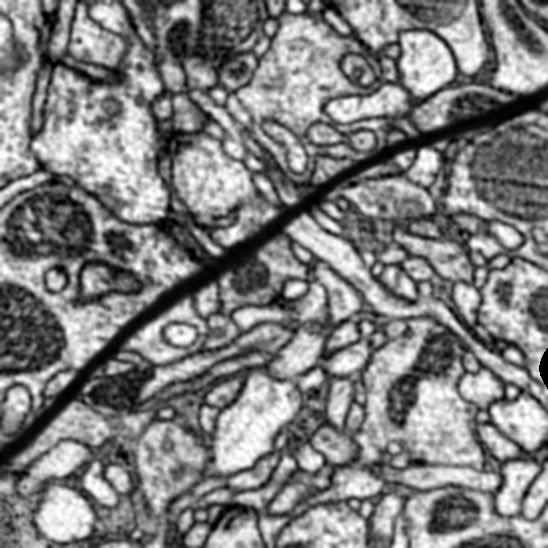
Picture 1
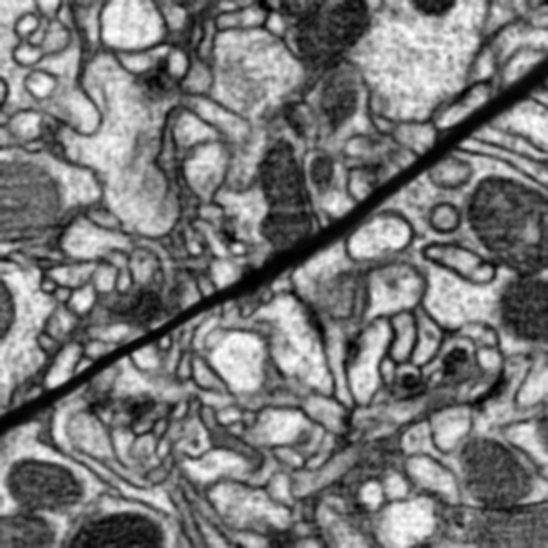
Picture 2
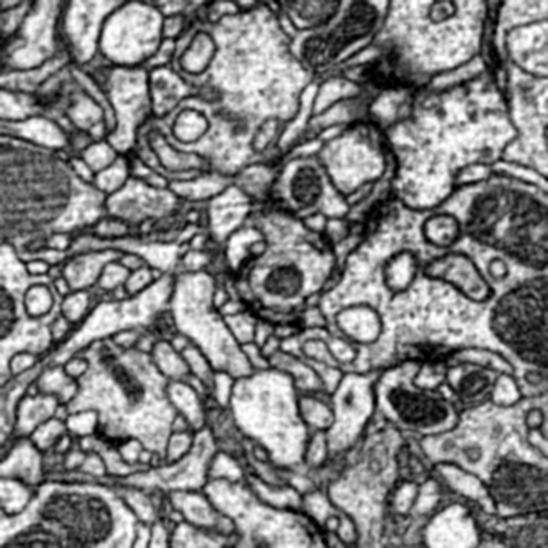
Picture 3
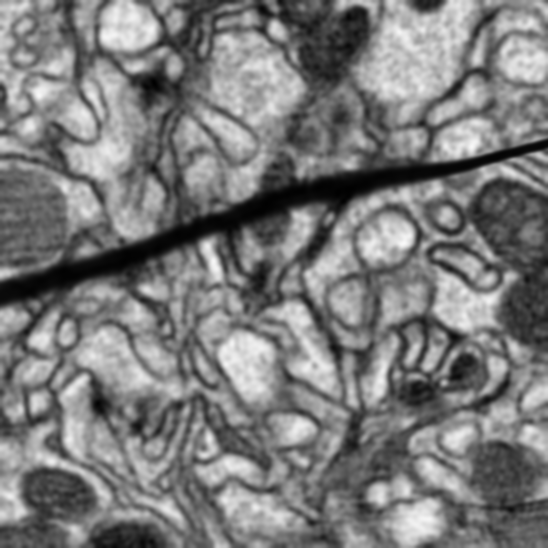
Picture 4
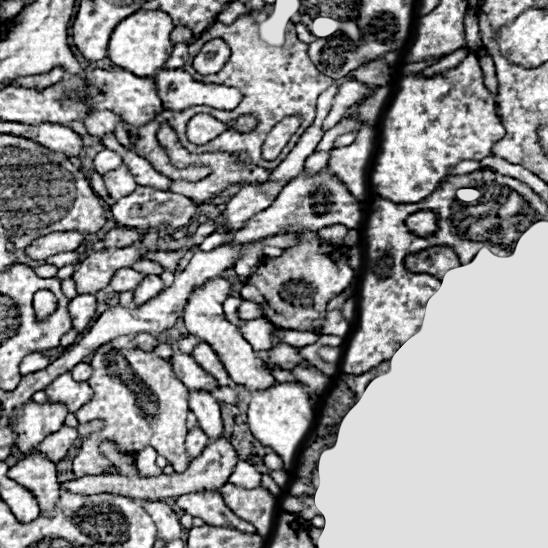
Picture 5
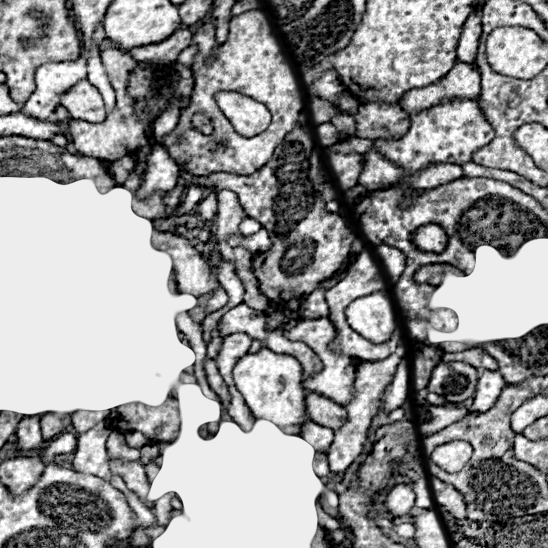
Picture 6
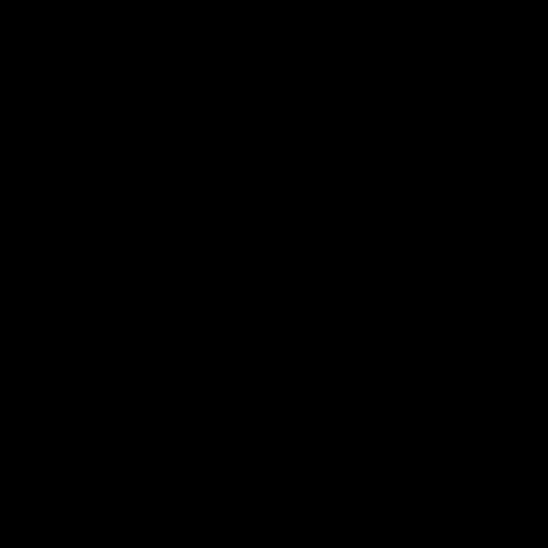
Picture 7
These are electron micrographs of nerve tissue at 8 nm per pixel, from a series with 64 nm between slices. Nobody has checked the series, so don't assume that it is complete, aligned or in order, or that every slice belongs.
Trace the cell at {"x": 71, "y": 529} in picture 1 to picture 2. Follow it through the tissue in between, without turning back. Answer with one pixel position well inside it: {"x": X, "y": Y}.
{"x": 406, "y": 523}

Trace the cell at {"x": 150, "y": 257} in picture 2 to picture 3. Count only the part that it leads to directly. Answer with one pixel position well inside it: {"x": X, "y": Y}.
{"x": 139, "y": 279}

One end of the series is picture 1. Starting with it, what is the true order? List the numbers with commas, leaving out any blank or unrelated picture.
1, 5, 3, 6, 4, 2

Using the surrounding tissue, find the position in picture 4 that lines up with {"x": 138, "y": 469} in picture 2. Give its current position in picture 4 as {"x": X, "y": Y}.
{"x": 147, "y": 475}

